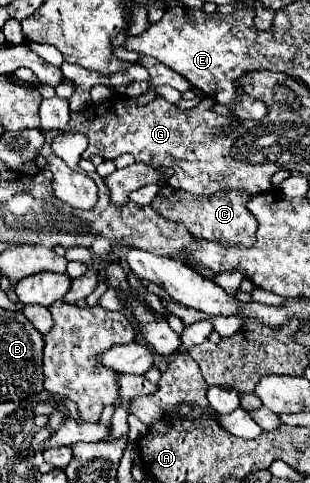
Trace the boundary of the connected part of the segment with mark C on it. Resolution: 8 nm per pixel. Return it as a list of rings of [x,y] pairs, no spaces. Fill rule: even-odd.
[[[163,184],[151,206],[155,212],[165,216],[167,220],[181,222],[187,226],[187,230],[193,236],[203,236],[207,240],[215,240],[221,244],[243,244],[251,246],[255,242],[255,230],[257,230],[257,220],[251,216],[251,212],[245,208],[247,204],[247,192],[239,190],[227,190],[227,192],[217,192],[211,196],[195,196],[191,192],[183,192],[179,188],[171,188],[169,184]]]

